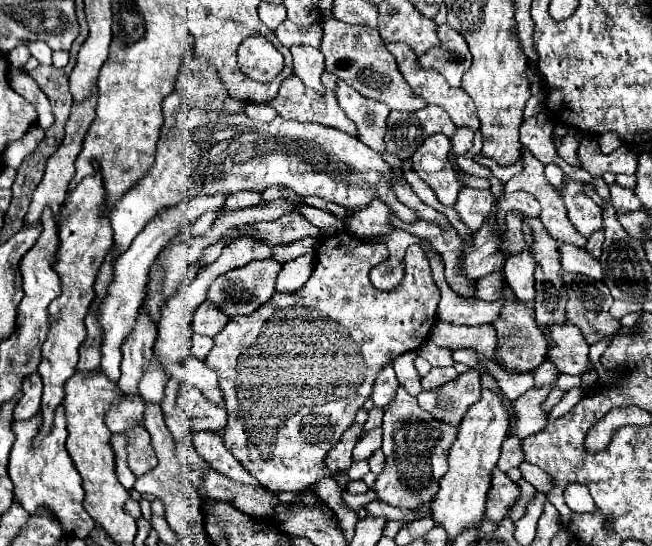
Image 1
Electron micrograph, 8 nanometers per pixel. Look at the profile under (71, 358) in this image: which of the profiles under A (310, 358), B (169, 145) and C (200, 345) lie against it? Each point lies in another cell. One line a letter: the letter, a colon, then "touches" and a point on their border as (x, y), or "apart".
A: apart
B: touches (111, 227)
C: apart

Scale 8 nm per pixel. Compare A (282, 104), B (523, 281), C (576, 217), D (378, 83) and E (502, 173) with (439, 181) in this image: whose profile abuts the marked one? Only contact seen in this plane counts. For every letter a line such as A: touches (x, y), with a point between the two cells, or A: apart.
A: apart
B: apart
C: apart
D: apart
E: apart

